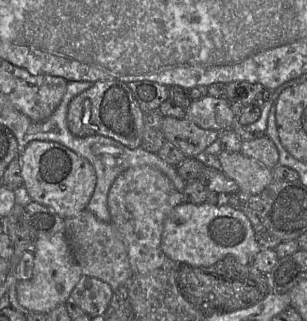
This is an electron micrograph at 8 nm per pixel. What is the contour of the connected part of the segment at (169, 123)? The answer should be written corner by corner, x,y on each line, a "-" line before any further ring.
164,117
162,130
166,141
179,148
186,158
195,158
218,139
220,132
203,129
186,118

